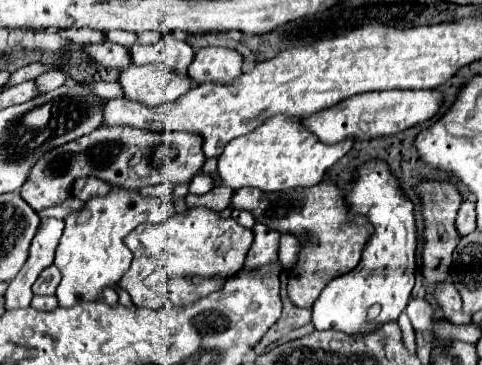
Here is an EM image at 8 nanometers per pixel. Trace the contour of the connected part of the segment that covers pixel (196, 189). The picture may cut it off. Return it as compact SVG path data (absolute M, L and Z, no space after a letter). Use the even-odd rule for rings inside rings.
M198 172L198 174L194 176L194 182L190 182L190 194L202 196L202 194L210 192L212 186L214 186L214 184L212 184L212 178L210 178L208 174L204 174L204 172Z

